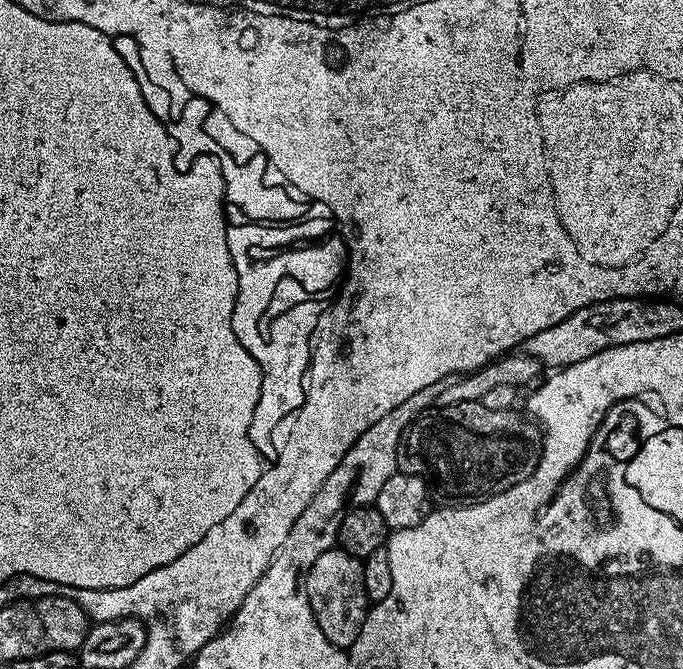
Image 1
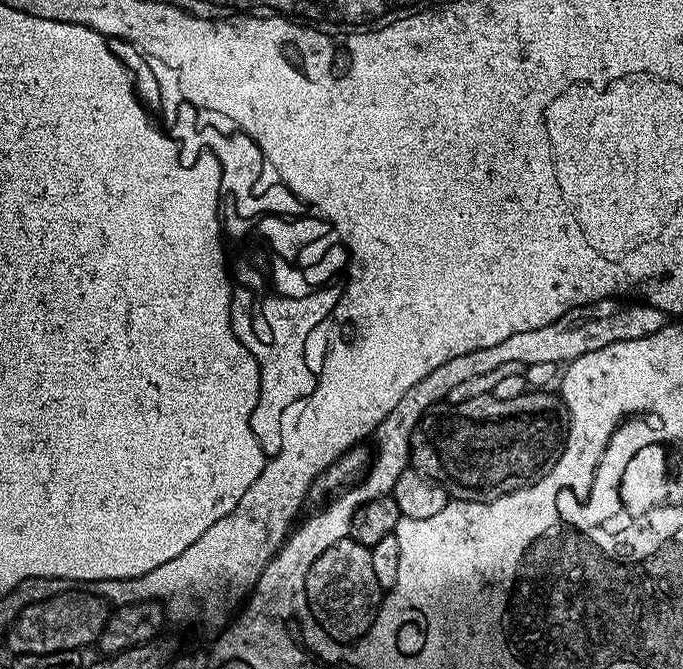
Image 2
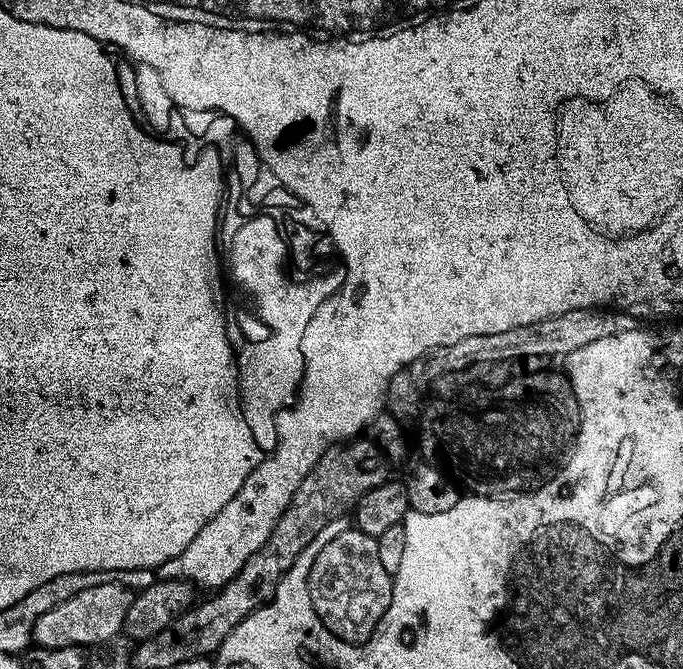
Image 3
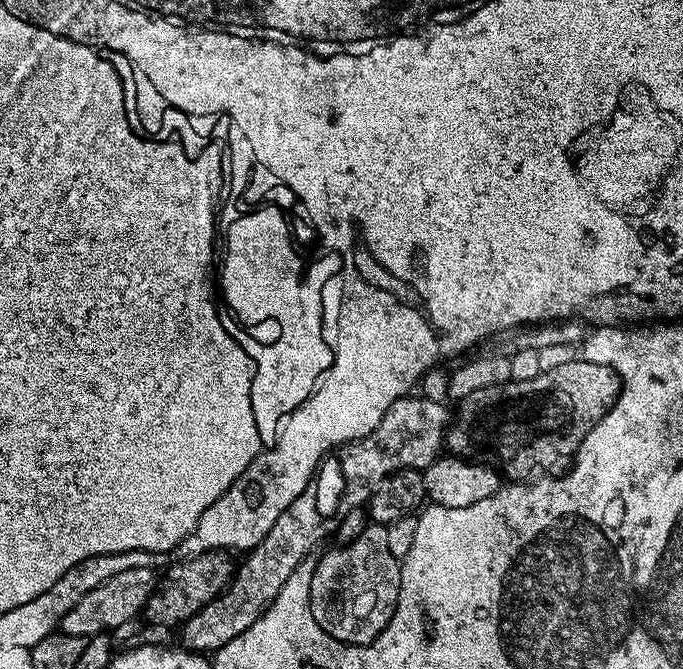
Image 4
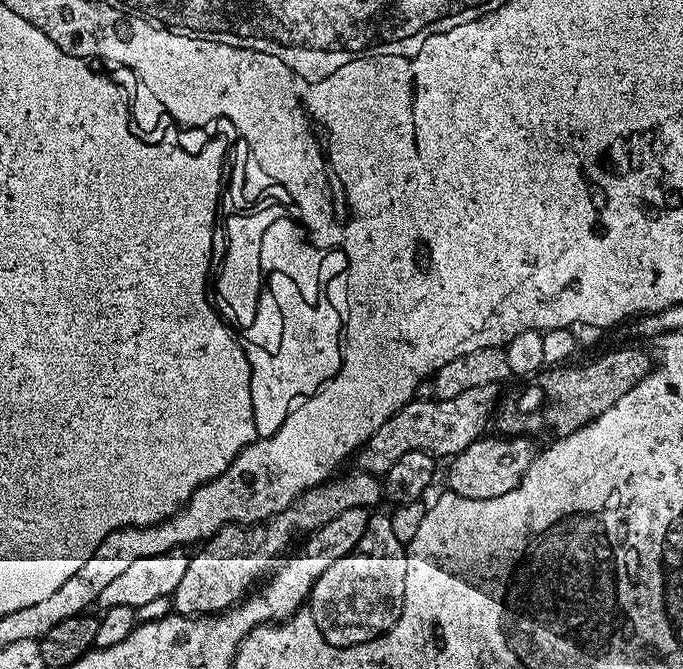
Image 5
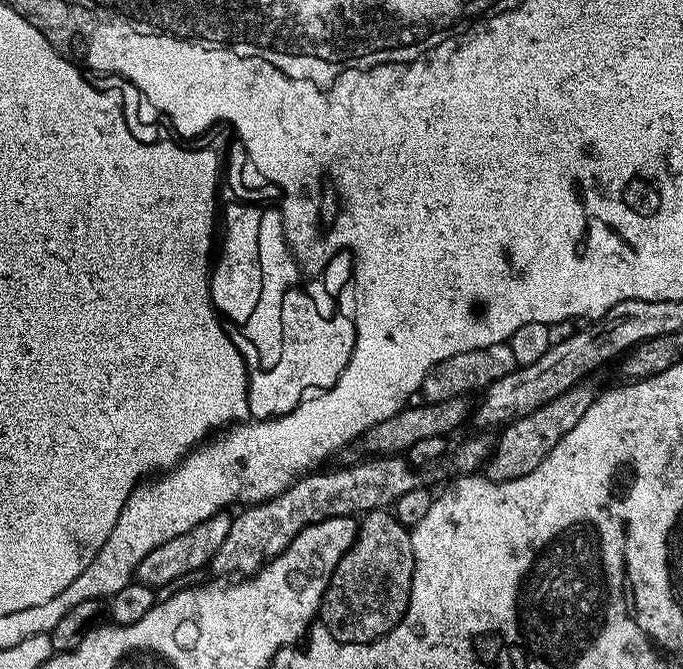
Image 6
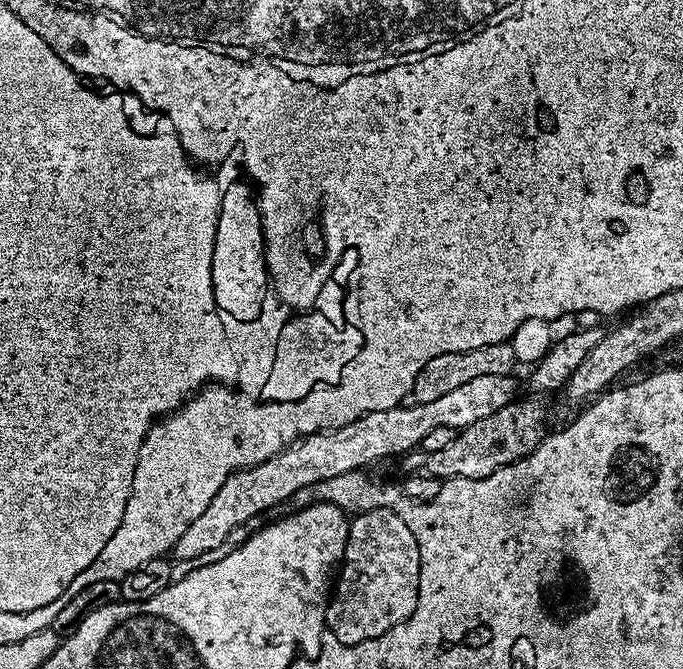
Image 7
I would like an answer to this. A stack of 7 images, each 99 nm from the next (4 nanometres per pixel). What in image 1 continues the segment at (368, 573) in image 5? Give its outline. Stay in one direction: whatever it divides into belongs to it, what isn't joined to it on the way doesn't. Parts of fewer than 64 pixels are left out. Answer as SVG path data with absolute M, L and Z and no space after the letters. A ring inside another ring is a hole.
M339 546L329 548L315 562L307 565L302 591L312 611L312 619L320 628L320 635L328 639L333 649L351 649L352 645L359 641L360 631L364 621L368 619L370 607L361 557L352 556Z

